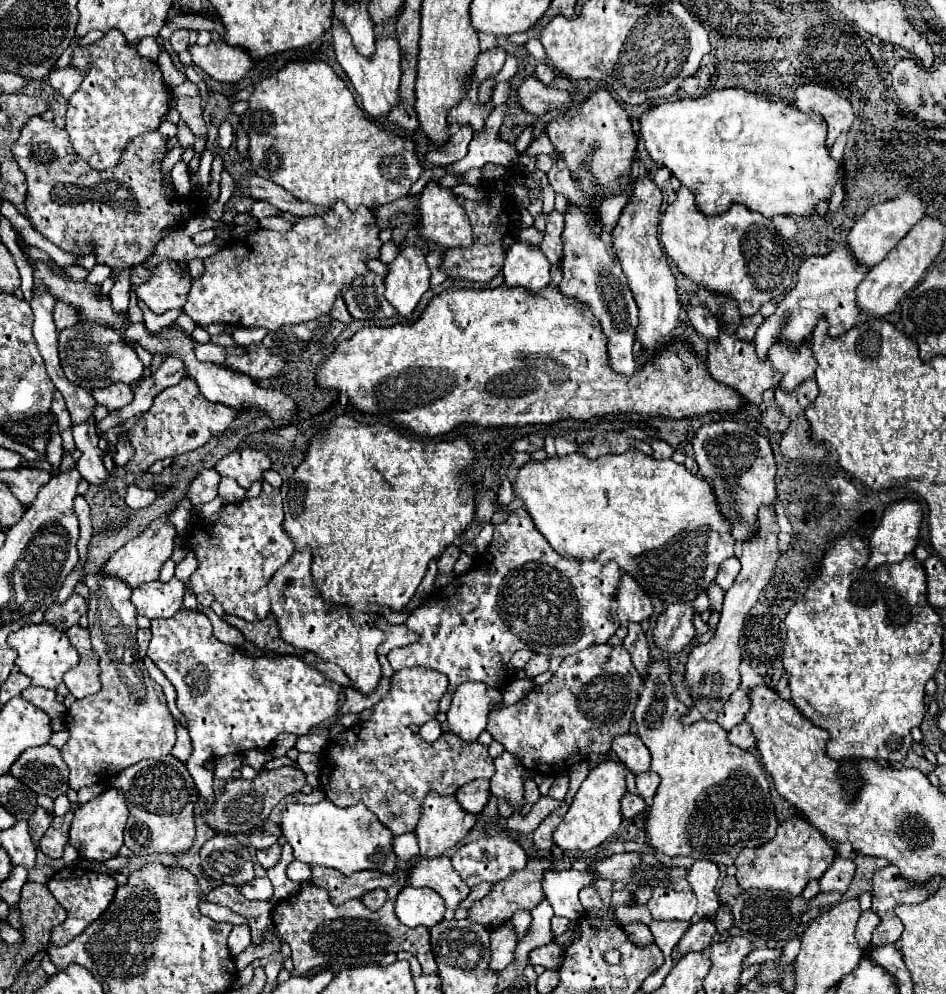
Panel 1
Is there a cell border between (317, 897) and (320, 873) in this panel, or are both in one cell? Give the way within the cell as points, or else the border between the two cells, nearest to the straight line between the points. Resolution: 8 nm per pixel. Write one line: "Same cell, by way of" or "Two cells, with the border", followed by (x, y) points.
Two cells, with the border (311, 879), (314, 885), (329, 891), (333, 904), (344, 904), (349, 900), (362, 898)

